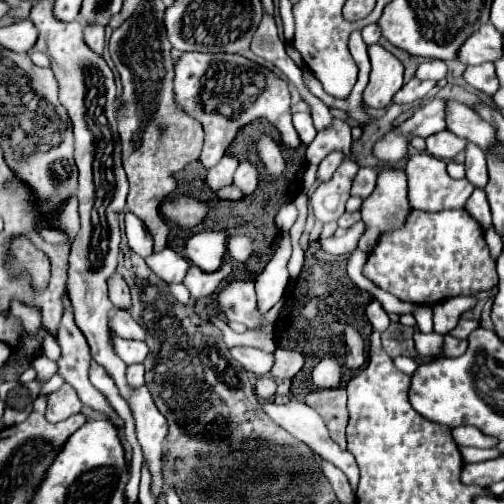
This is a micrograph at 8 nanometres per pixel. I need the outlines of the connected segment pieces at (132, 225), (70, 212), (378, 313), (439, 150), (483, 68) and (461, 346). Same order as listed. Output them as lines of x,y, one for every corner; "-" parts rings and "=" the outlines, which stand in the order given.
126,212
126,236
128,236
128,246
136,254
140,254
142,258
152,254
152,236
148,234
140,218
134,216
132,212
=
72,196
68,200
68,204
60,210
60,218
56,220
56,224
62,226
64,232
70,234
70,238
76,236
76,232
80,228
80,220
78,220
78,200
76,200
76,196
=
372,300
372,302
366,306
366,316
368,316
368,320
370,320
370,324
372,324
374,330
384,332
384,330
388,328
388,324
390,324
388,314
386,314
386,310
382,308
382,304
380,304
378,300
=
442,130
438,134
432,134
428,140
426,140
426,150
437,158
453,159
464,148
466,148
468,140
466,138
460,138
456,134
452,134
450,130
=
484,62
484,64
478,64
478,66
468,66
464,70
464,80
474,90
484,92
488,96
492,96
498,90
498,78
496,78
492,62
=
446,334
446,342
444,342
446,356
460,356
466,352
466,348
468,348
468,340
458,340
458,338
452,338
450,334

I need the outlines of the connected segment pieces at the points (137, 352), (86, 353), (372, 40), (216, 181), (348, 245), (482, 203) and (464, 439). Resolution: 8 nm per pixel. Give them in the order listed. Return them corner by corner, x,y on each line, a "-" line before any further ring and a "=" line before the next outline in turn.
114,336
112,338
114,344
114,352
126,362
126,364
136,364
136,362
144,362
144,358
148,356
148,346
142,340
124,340
=
64,294
62,300
64,300
64,316
62,316
62,322
60,322
58,332
56,332
56,340
58,340
60,348
62,348
62,356
60,356
60,360
56,362
56,364
58,364
58,372
60,372
60,376
78,392
78,398
80,398
84,404
92,406
94,410
106,414
112,422
116,422
116,426
120,428
120,438
122,438
122,442
124,442
124,446
126,446
126,454
128,454
128,458
130,458
130,444
124,440
124,430
122,430
124,422
122,422
122,420
118,418
118,414
112,410
112,406
110,406
110,402
104,398
104,394
102,394
100,390
96,390
96,388
90,384
90,380
88,380
88,370
90,370
90,362
92,362
90,348
88,348
88,342
86,342
84,334
80,332
80,328
78,328
76,322
74,322
74,312
72,312
72,304
70,304
70,300
68,300
68,294
=
378,24
366,26
366,28
362,30
362,38
364,38
364,42
366,42
368,46
376,44
376,42
380,40
380,36
382,36
382,30
380,30
380,26
378,26
=
224,156
224,158
220,160
220,164
216,164
214,168
208,170
208,176
206,176
208,186
210,186
212,190
230,186
236,168
238,168
238,160
236,160
234,156
=
356,222
350,228
338,228
334,232
334,236
320,238
320,248
322,248
322,252
334,254
334,256
350,254
358,246
358,240
360,240
362,232
364,232
364,224
362,222
=
474,190
472,196
466,202
466,210
472,214
472,218
478,218
480,226
484,230
488,230
488,226
492,226
492,218
490,218
490,206
486,200
486,192
484,190
=
460,426
452,430
452,436
458,446
474,446
474,448
494,448
498,444
496,438
488,438
486,434
480,434
474,426

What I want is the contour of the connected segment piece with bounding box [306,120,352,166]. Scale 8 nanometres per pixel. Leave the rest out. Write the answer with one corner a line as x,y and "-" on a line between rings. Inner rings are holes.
334,120
332,128
316,134
312,144
306,148
306,158
310,164
316,164
316,166
332,150
342,150
350,158
350,146
352,146
350,126
344,120

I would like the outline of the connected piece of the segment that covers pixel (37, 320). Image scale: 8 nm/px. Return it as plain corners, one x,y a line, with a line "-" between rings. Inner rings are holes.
12,300
10,302
10,310
12,314
22,322
22,330
28,334
28,336
36,336
38,330
40,330
40,324
42,324
42,314
38,308
34,306
28,306
20,300

